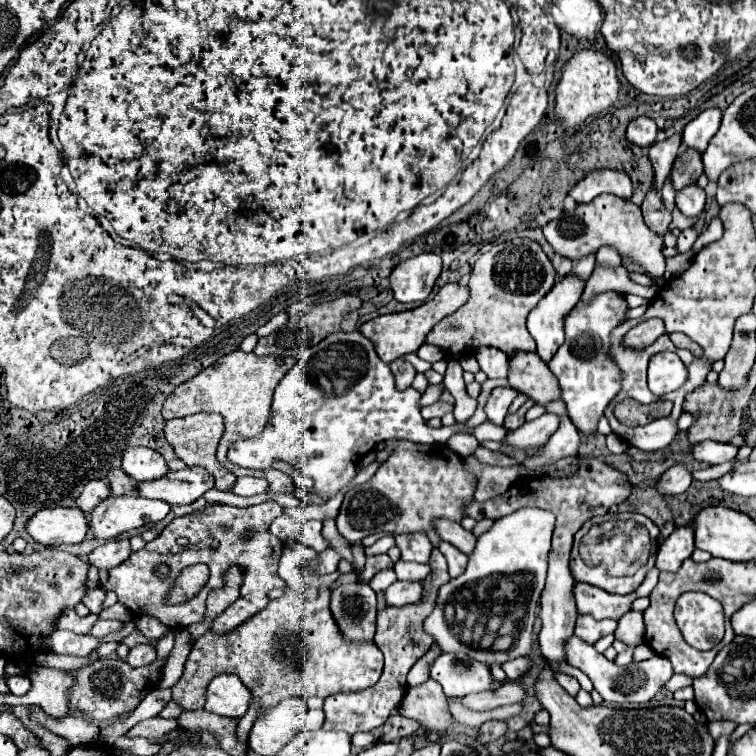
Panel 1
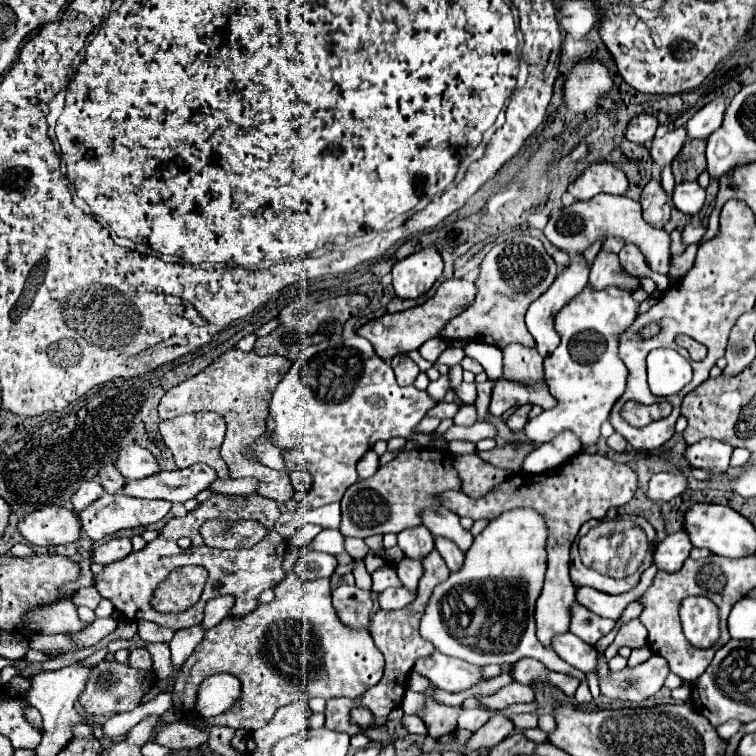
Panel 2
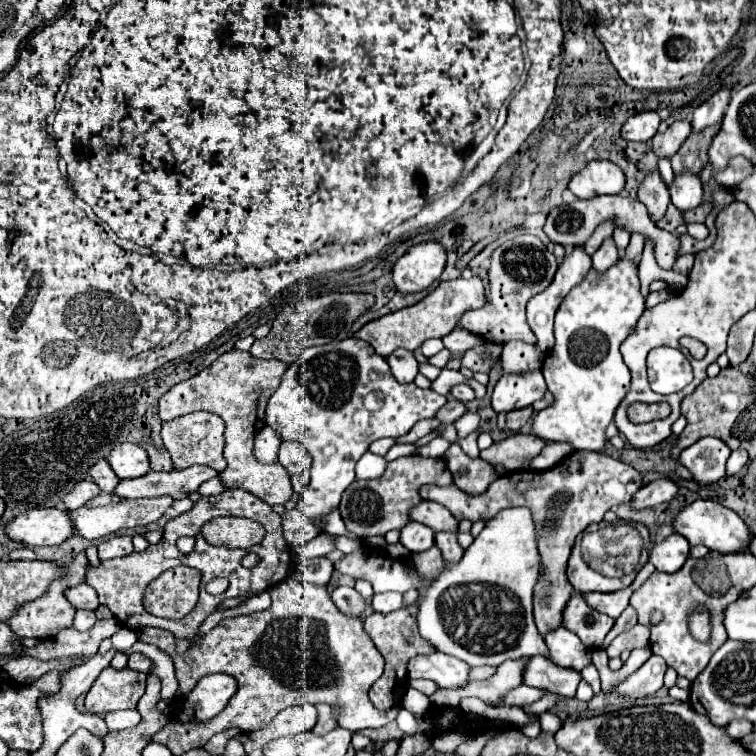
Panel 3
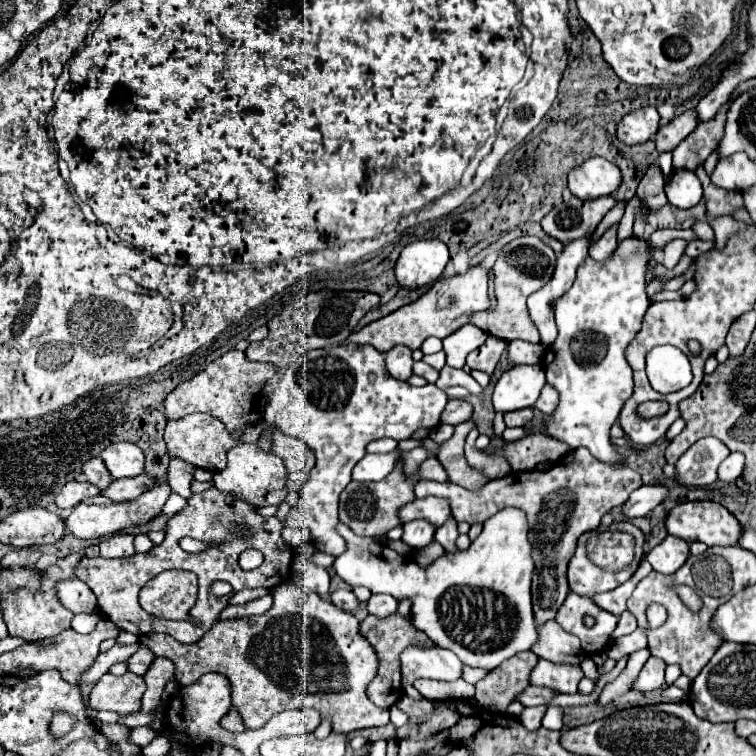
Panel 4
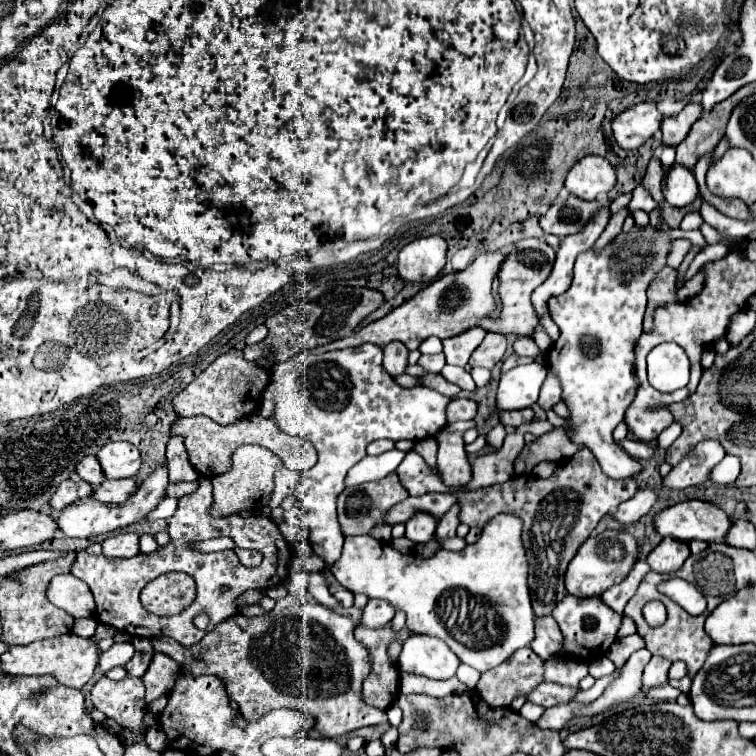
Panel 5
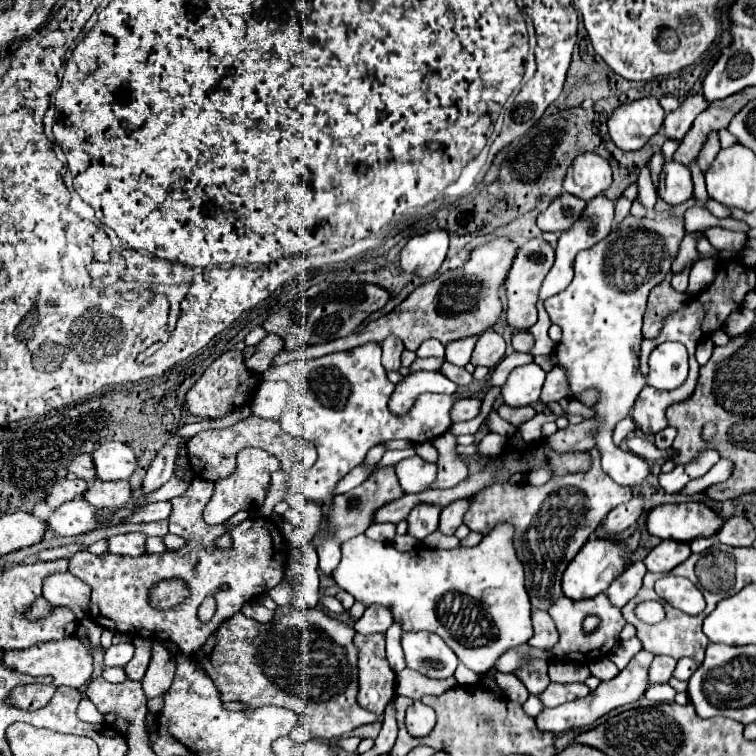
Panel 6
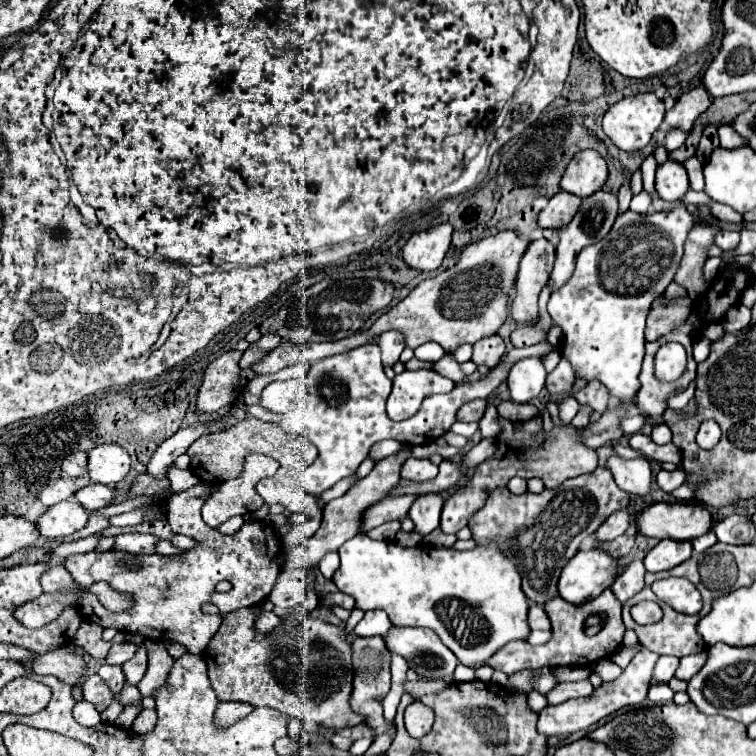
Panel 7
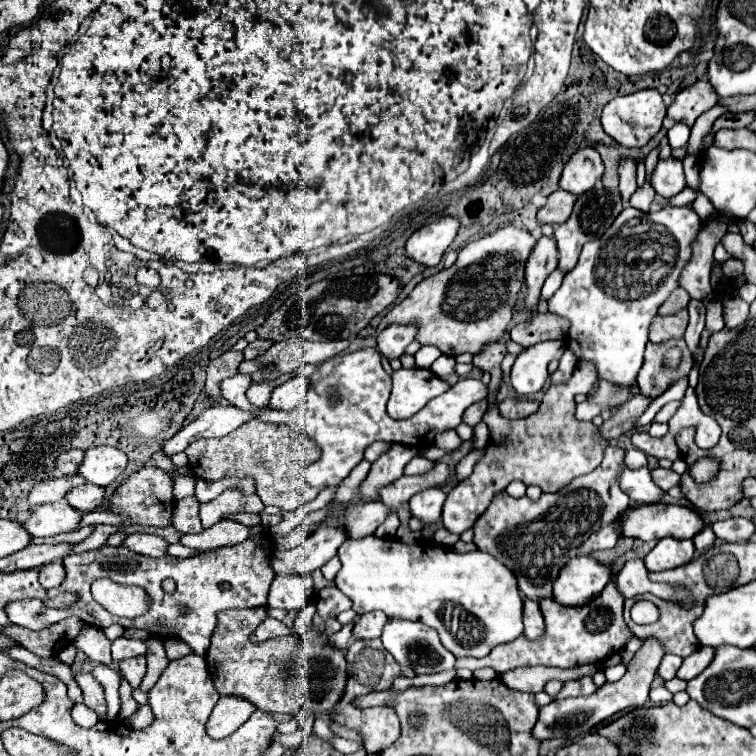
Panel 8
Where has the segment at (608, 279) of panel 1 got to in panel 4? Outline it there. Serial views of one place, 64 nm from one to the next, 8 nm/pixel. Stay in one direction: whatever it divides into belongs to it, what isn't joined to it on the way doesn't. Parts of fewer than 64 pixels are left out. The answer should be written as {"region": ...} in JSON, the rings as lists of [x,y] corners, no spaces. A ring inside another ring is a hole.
{"region":[[[618,224],[610,226],[592,246],[590,246],[590,256],[594,260],[606,260],[606,256],[610,256],[612,250],[616,250],[616,232],[618,232]]]}

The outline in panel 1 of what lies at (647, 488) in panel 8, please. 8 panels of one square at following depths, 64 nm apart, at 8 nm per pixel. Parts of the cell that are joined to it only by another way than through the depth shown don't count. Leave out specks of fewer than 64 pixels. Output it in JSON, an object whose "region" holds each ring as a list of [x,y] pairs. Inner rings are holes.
{"region":[[[604,292],[594,296],[590,302],[578,300],[578,304],[564,316],[566,340],[546,362],[550,372],[556,376],[560,386],[560,398],[566,404],[566,416],[578,428],[578,432],[590,436],[596,434],[598,420],[604,416],[606,406],[620,392],[622,374],[610,354],[610,334],[626,320],[630,306],[618,292]],[[546,412],[540,418],[532,422],[524,422],[518,430],[510,432],[506,442],[512,444],[514,448],[536,450],[548,442],[548,438],[558,430],[558,426],[560,426],[560,416]]]}

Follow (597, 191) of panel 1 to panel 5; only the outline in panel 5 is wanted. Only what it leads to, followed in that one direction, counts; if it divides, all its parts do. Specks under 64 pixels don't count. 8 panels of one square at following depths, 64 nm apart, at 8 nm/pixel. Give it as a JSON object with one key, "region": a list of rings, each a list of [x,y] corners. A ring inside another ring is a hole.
{"region":[[[584,156],[566,176],[566,190],[582,200],[606,196],[616,184],[616,172],[602,156]]]}

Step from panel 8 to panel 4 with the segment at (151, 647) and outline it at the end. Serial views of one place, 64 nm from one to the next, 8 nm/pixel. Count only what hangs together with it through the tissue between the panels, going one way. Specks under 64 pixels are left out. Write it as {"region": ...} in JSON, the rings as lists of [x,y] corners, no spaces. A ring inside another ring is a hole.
{"region":[[[162,656],[154,658],[148,672],[144,674],[144,680],[146,680],[148,688],[146,688],[144,698],[142,698],[142,712],[156,714],[156,720],[150,724],[150,728],[160,730],[160,728],[164,728],[164,720],[162,720],[162,714],[156,710],[156,706],[160,702],[164,686],[170,680],[174,680],[174,662],[168,658],[162,658]]]}

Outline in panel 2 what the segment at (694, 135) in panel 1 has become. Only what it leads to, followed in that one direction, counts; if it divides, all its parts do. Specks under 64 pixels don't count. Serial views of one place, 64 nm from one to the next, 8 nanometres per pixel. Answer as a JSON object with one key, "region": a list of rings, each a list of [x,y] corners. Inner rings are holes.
{"region":[[[716,98],[704,108],[700,108],[686,124],[688,138],[698,138],[698,140],[708,138],[716,128],[720,128],[724,110],[726,110],[726,102],[722,98]]]}

